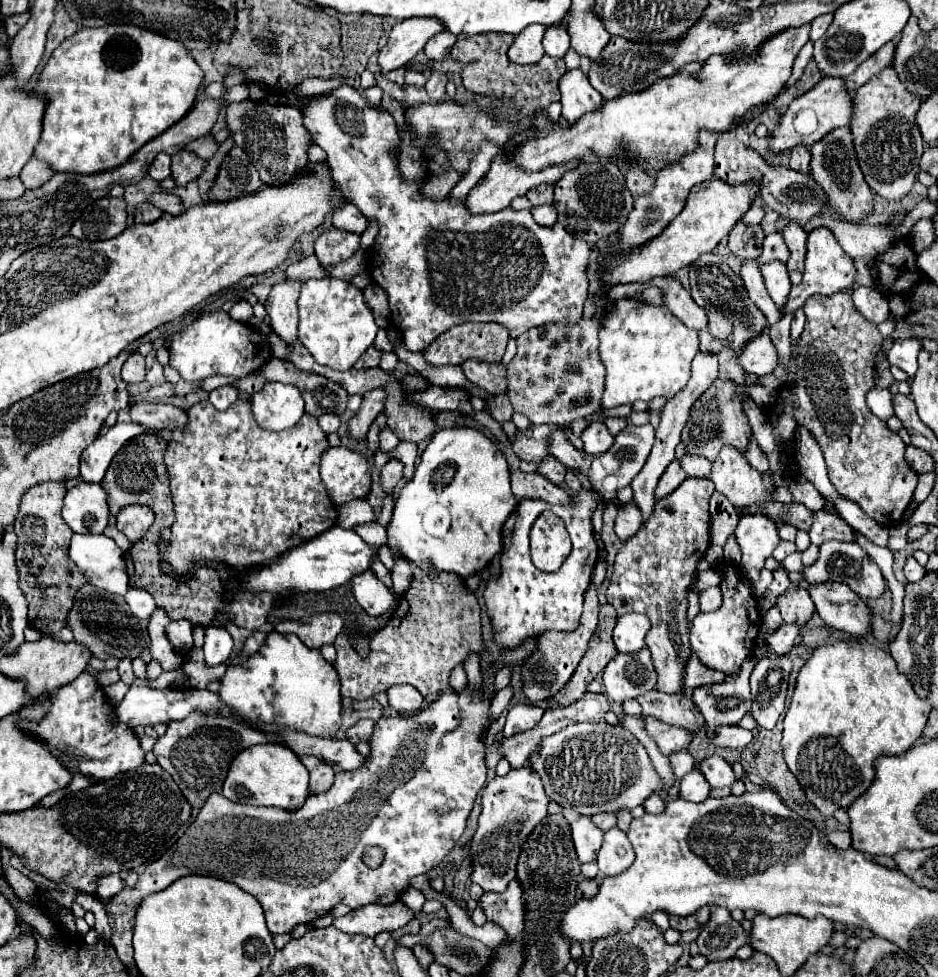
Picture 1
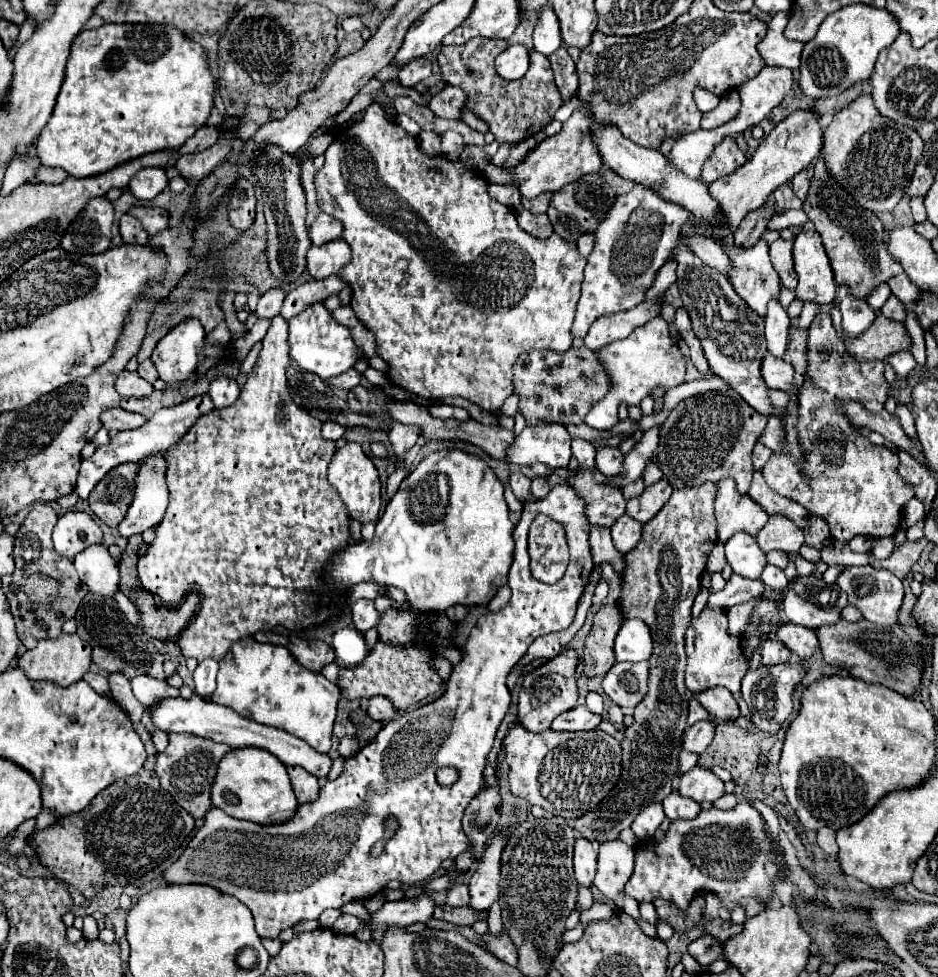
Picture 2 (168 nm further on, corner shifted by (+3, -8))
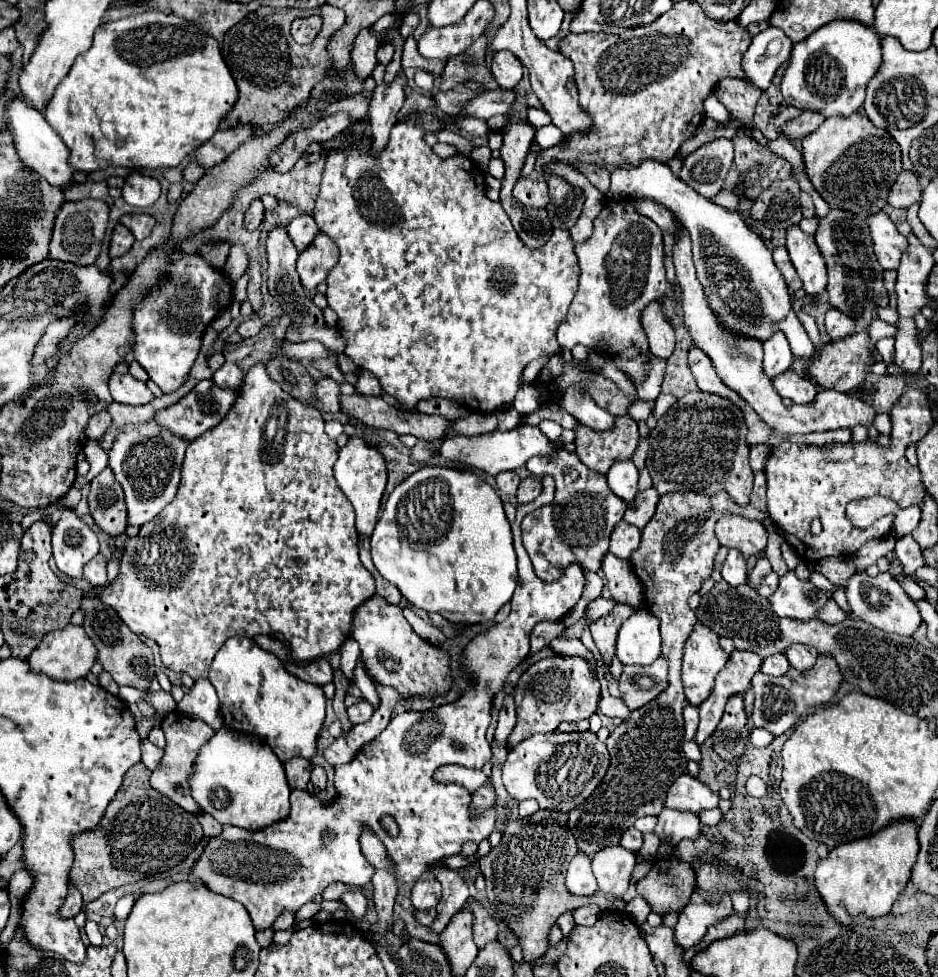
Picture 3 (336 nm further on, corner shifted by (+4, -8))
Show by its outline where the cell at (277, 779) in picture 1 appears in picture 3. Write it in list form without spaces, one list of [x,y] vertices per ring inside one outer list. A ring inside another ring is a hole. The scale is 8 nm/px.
[[[222,727],[202,749],[190,775],[190,789],[204,813],[210,813],[222,825],[236,825],[260,831],[290,813],[290,789],[286,783],[282,761],[252,735],[242,735]]]

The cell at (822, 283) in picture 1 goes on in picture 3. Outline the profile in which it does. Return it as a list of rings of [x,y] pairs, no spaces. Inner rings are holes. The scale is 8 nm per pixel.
[[[792,225],[786,231],[786,249],[790,253],[790,261],[804,283],[804,291],[808,295],[820,295],[826,289],[826,265],[814,243],[814,237],[804,233],[798,225]]]

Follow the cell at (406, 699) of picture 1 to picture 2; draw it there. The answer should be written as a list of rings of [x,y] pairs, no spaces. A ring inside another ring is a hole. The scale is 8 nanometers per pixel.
[[[371,697],[369,707],[367,707],[367,717],[373,721],[389,721],[397,715],[397,711],[391,707],[391,703],[383,697]]]

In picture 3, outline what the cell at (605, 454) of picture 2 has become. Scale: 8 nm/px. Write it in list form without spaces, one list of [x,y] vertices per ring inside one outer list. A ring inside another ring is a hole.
[[[632,461],[614,463],[614,467],[610,467],[610,471],[606,473],[606,479],[608,479],[612,493],[616,493],[626,503],[630,503],[634,499],[634,495],[638,493],[638,487],[636,487],[638,485],[638,469],[634,467]]]

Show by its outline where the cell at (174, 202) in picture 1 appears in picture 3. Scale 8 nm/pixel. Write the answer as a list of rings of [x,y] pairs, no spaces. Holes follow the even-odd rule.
[[[128,213],[128,215],[120,217],[120,223],[124,223],[134,233],[134,237],[140,241],[152,233],[156,219],[150,215],[144,215],[144,213]]]

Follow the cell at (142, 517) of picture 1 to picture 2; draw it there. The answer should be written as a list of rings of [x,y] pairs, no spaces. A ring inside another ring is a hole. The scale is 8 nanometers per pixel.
[[[155,453],[139,461],[133,501],[125,519],[117,527],[123,537],[139,535],[149,527],[157,527],[157,523],[163,519],[169,503],[165,473],[167,461],[163,453]]]

